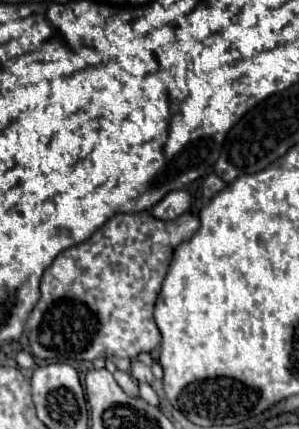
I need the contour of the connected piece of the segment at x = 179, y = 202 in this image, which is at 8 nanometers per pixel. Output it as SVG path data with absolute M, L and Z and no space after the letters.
M174 190L166 194L166 198L152 208L152 214L154 218L174 220L180 214L184 214L188 208L190 208L190 194L186 190Z

